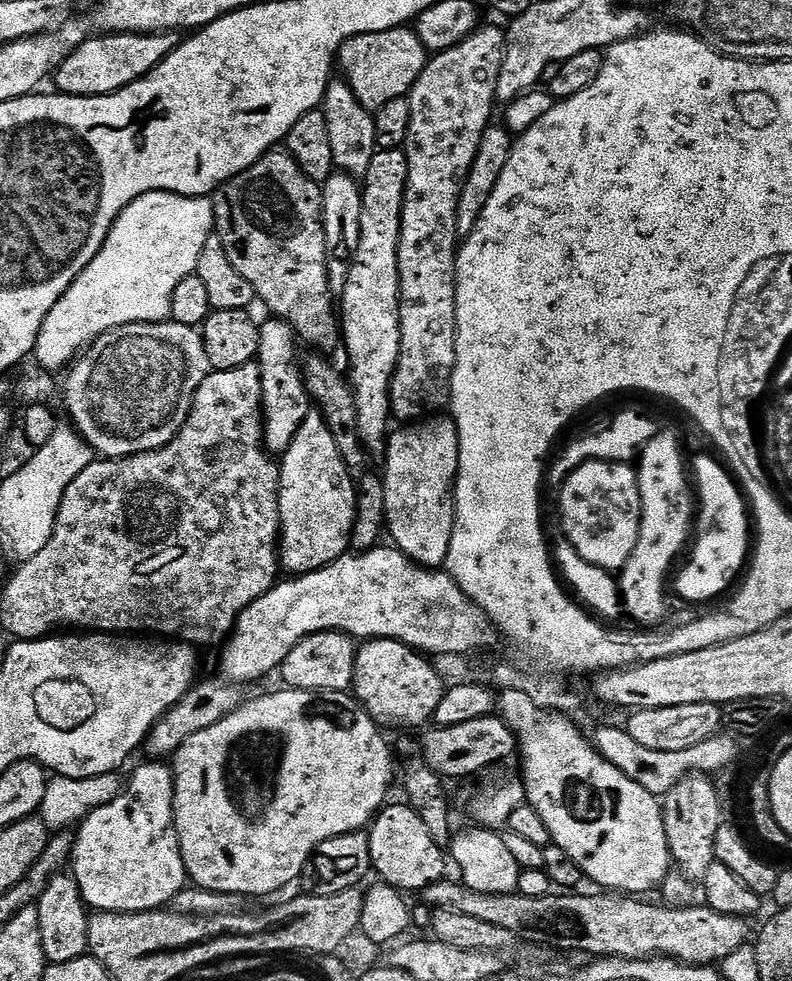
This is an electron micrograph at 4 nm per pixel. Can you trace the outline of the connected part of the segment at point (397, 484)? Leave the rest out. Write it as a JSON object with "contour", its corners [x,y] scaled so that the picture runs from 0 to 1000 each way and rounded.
{"contour":[[[551,424],[505,436],[491,443],[490,455],[485,460],[487,487],[482,490],[482,498],[486,504],[490,542],[495,544],[494,554],[511,563],[523,574],[551,581],[564,572],[568,548],[574,542],[574,491],[581,462],[577,434],[569,425]]]}

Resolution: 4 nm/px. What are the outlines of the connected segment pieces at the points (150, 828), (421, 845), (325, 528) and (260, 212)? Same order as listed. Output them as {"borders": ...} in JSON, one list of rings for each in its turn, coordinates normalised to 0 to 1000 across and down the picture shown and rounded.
{"borders":[[[[187,777],[192,779],[177,779],[167,787],[167,792],[160,792],[155,800],[155,806],[152,811],[144,813],[136,821],[120,825],[111,832],[106,833],[100,841],[101,849],[97,847],[93,852],[93,863],[88,874],[88,889],[95,893],[101,910],[106,916],[107,923],[112,927],[124,930],[191,930],[193,928],[206,927],[216,923],[217,916],[231,909],[235,904],[235,890],[230,871],[227,870],[227,855],[222,852],[222,833],[217,827],[217,813],[220,810],[220,787],[216,782],[212,783],[207,777]]],[[[514,819],[494,820],[480,825],[465,848],[470,889],[480,892],[476,894],[484,900],[506,910],[534,910],[544,901],[552,901],[553,898],[562,896],[562,865],[553,858],[548,858],[548,854],[543,854],[543,846],[538,846],[533,834],[521,824],[516,824]]],[[[390,419],[388,426],[376,434],[376,442],[371,442],[371,451],[356,462],[354,475],[354,554],[351,571],[364,585],[399,583],[403,579],[420,575],[428,567],[441,562],[444,552],[451,514],[451,490],[438,479],[427,454],[413,430],[405,421]]],[[[345,153],[337,155],[330,163],[321,165],[321,169],[316,169],[309,175],[302,175],[299,179],[287,183],[282,190],[274,192],[266,201],[268,213],[270,214],[270,236],[271,240],[280,243],[280,251],[285,255],[285,260],[290,262],[290,268],[301,274],[301,279],[306,279],[306,283],[311,283],[316,287],[316,292],[321,292],[327,309],[335,310],[340,314],[345,323],[360,326],[375,340],[380,348],[384,347],[389,351],[395,351],[405,360],[413,361],[423,351],[428,352],[432,347],[432,334],[427,329],[427,318],[422,313],[422,299],[419,290],[414,285],[414,272],[412,271],[412,239],[409,238],[409,198],[405,189],[398,183],[393,183],[381,173],[381,169],[376,169],[376,165],[361,153]]]]}

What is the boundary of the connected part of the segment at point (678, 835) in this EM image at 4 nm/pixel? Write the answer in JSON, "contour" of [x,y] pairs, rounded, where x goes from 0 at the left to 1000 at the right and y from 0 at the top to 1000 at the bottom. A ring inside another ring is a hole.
{"contour":[[[889,789],[862,791],[836,812],[836,823],[843,871],[852,888],[867,897],[886,899],[891,895],[891,887],[896,887],[896,883],[904,880],[902,858],[907,854],[907,842],[917,836],[900,796]]]}

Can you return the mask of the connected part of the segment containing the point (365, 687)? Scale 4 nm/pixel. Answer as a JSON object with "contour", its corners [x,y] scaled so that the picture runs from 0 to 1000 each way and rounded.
{"contour":[[[470,650],[456,655],[449,667],[449,690],[444,693],[448,713],[476,738],[506,738],[510,744],[525,744],[520,742],[549,731],[563,704],[563,696],[540,673],[539,668],[501,652]]]}

